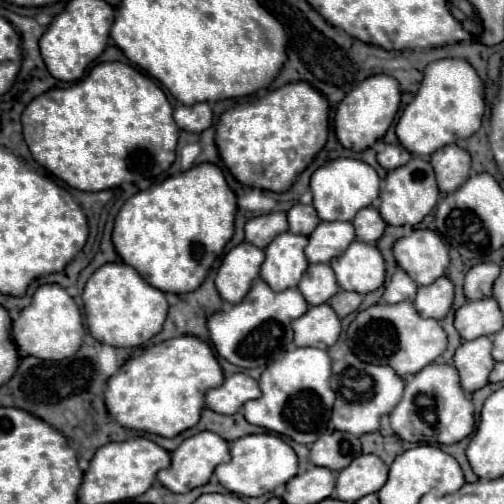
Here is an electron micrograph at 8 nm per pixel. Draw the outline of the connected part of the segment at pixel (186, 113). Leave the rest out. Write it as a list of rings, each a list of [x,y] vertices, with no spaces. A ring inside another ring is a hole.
[[[200,102],[194,106],[178,106],[174,110],[174,120],[178,128],[200,134],[212,124],[212,110],[206,102]]]

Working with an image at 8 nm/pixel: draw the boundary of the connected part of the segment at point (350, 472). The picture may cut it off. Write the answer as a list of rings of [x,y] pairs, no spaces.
[[[360,454],[344,468],[336,480],[336,498],[358,502],[366,494],[378,492],[388,480],[388,466],[374,454]]]

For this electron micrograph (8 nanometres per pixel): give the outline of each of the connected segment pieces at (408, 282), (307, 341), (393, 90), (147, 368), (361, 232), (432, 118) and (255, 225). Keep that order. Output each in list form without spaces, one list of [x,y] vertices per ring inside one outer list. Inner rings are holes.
[[[398,270],[390,278],[390,284],[386,286],[382,298],[386,304],[398,304],[404,300],[412,302],[416,298],[416,290],[418,290],[416,282],[412,282],[412,278],[404,270]]]
[[[328,304],[310,306],[304,316],[292,322],[292,328],[296,346],[316,346],[326,350],[340,336],[340,318]]]
[[[376,74],[366,78],[364,82],[360,82],[360,86],[350,90],[336,108],[336,120],[338,120],[336,136],[340,144],[354,152],[362,152],[374,146],[374,142],[380,140],[394,122],[398,106],[400,106],[400,86],[392,76]]]
[[[178,336],[154,346],[144,348],[140,356],[130,358],[116,376],[108,380],[106,388],[106,408],[114,420],[118,420],[120,426],[132,428],[132,430],[142,430],[150,434],[158,434],[164,438],[174,438],[186,428],[192,428],[198,424],[200,414],[204,410],[204,394],[224,382],[222,368],[212,352],[212,348],[196,338],[196,336]]]
[[[372,206],[360,210],[360,214],[356,214],[352,224],[356,228],[356,238],[360,242],[376,242],[386,228],[386,222],[380,218],[380,212]]]
[[[460,58],[436,60],[424,68],[420,90],[404,108],[396,124],[396,136],[412,154],[434,154],[448,144],[470,138],[480,128],[484,110],[484,84],[476,70]]]
[[[272,212],[256,216],[246,222],[246,240],[258,248],[266,248],[274,236],[288,230],[288,220],[284,212]]]

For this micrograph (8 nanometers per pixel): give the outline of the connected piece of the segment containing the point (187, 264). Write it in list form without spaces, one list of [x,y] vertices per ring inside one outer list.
[[[198,164],[188,172],[128,198],[114,220],[112,242],[120,258],[162,292],[194,292],[234,234],[236,194],[216,164]]]

